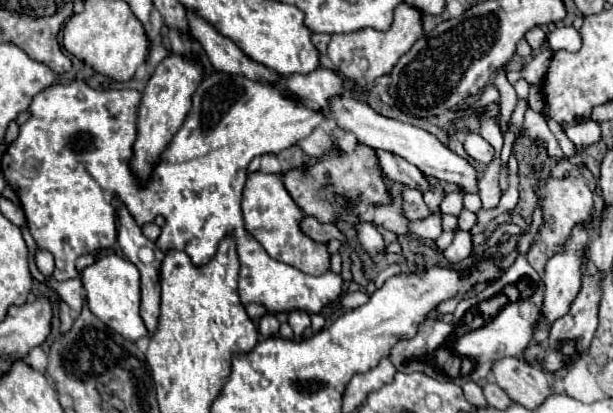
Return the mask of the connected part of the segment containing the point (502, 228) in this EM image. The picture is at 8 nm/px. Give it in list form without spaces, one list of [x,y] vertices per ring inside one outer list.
[[[506,223],[499,225],[492,233],[489,241],[490,246],[495,246],[498,240],[502,237],[504,233],[509,233],[511,235],[521,235],[524,233],[523,229],[513,223]]]

